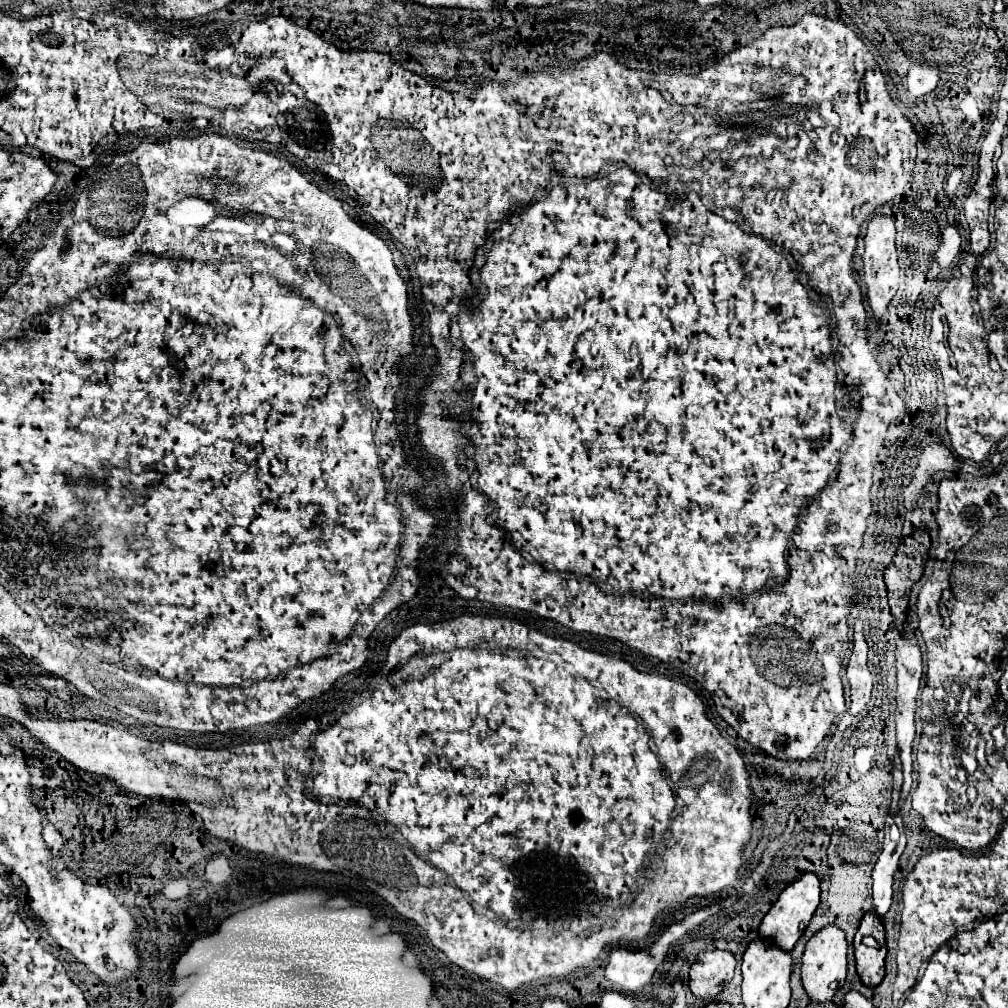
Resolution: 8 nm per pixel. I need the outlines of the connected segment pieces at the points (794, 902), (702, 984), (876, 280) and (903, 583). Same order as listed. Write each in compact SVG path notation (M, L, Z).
M804 874L804 876L796 878L792 884L788 884L788 888L780 894L776 904L764 916L760 930L758 930L758 936L780 946L780 950L784 950L784 952L792 952L794 944L798 942L802 932L806 930L812 914L816 912L818 902L820 902L820 882L818 882L818 878L814 874Z
M726 950L698 954L694 964L690 966L690 976L688 976L690 992L700 1000L716 998L722 992L724 984L732 980L734 966L736 960Z
M874 216L868 222L868 232L864 236L864 270L862 278L866 284L866 294L868 294L868 304L872 308L874 318L880 318L886 312L886 306L894 298L898 290L898 278L900 278L900 266L898 266L898 254L896 254L896 226L892 216Z
M914 530L912 536L904 536L900 546L884 572L886 588L888 588L888 602L892 608L892 616L896 626L904 624L908 614L908 592L914 582L920 580L924 562L928 558L930 536L926 530Z

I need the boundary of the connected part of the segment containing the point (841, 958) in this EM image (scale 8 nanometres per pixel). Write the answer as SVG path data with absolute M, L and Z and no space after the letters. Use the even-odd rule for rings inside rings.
M826 926L808 940L802 956L802 984L812 1002L822 1004L834 998L838 986L846 980L846 938L836 926Z

